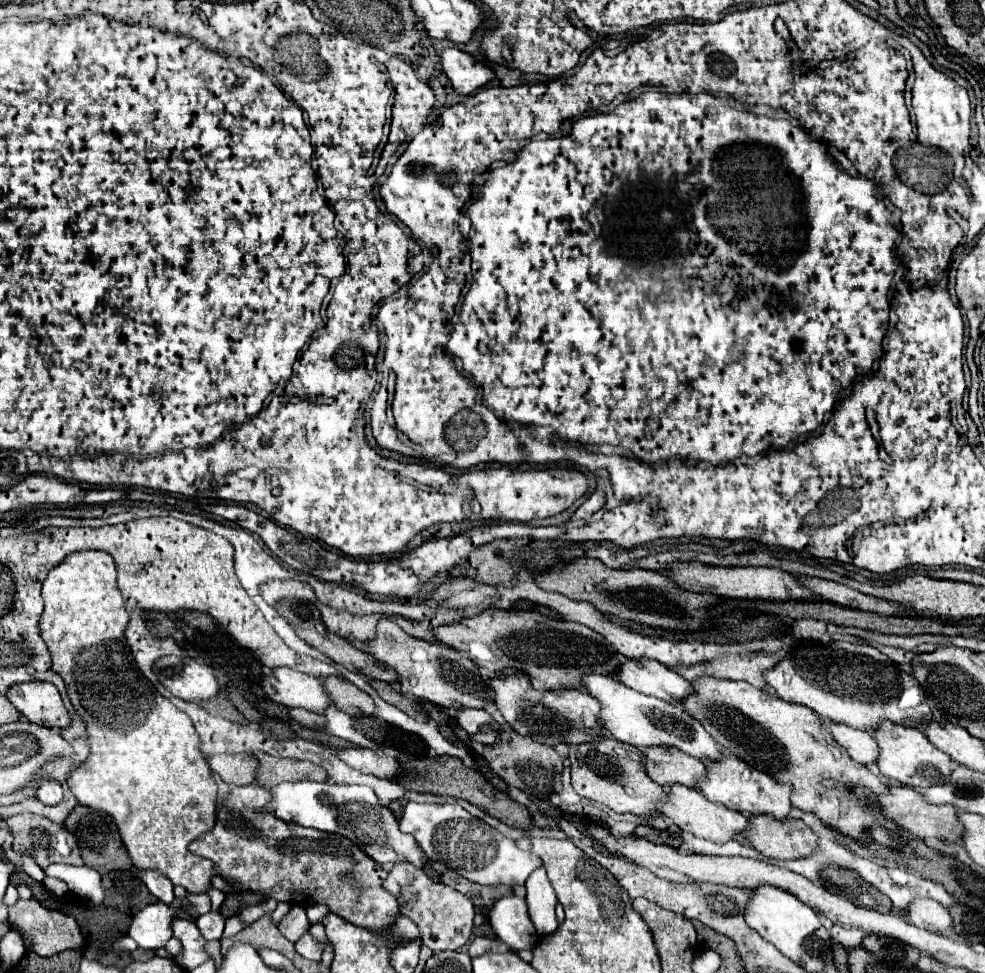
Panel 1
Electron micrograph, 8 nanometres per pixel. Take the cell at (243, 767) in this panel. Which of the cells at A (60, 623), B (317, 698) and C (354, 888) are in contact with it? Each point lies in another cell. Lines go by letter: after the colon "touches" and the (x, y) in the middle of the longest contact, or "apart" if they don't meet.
A: touches (209, 767)
B: apart
C: touches (242, 784)

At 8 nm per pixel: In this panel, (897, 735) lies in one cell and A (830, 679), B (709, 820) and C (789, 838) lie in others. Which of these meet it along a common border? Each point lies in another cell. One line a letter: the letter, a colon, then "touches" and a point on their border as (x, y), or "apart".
A: touches (898, 724)
B: apart
C: apart

